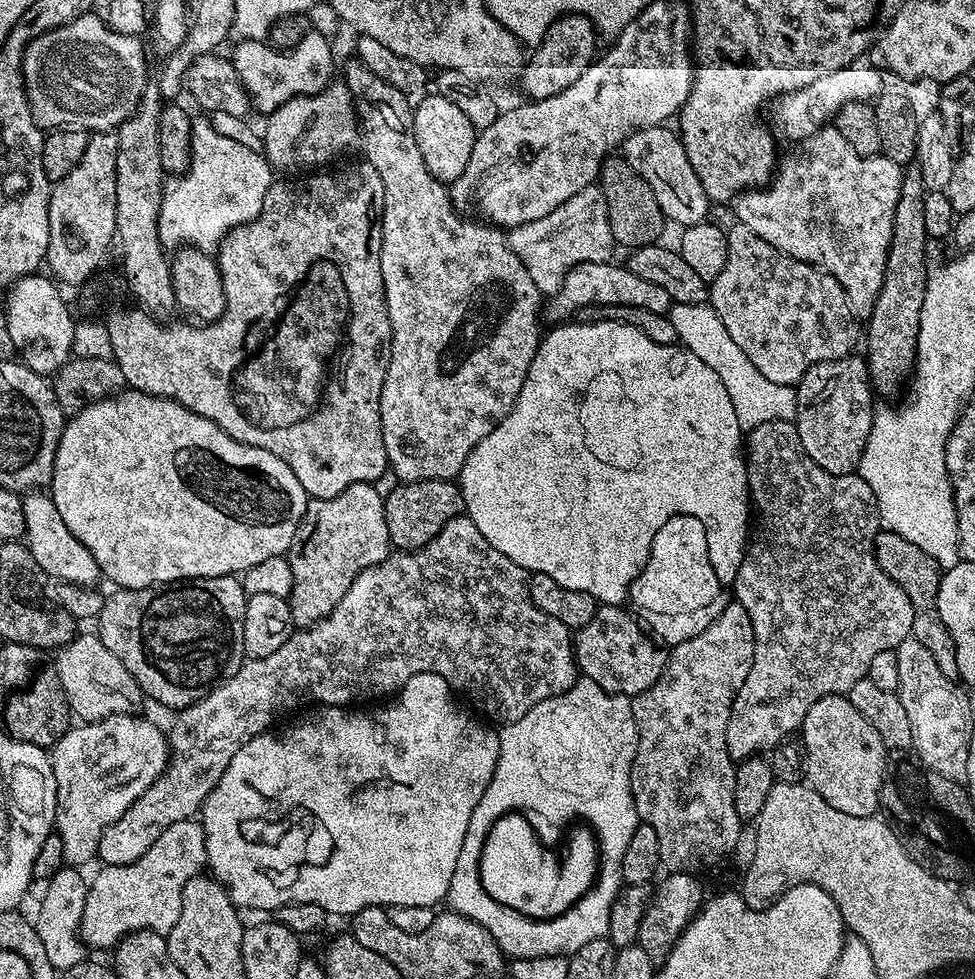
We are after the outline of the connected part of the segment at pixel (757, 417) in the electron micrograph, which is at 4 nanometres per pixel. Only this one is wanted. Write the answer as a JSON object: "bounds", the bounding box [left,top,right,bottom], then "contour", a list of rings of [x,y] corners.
{"bounds":[668,304,797,431],"contour":[[[673,304],[669,308],[668,315],[681,345],[695,357],[701,358],[702,362],[705,362],[710,370],[714,370],[714,374],[721,379],[722,384],[726,387],[726,392],[730,395],[730,402],[733,403],[735,418],[738,420],[741,431],[752,431],[765,422],[795,421],[797,414],[795,389],[791,385],[774,383],[770,379],[764,378],[746,354],[735,345],[730,334],[726,333],[726,328],[710,304]]]}

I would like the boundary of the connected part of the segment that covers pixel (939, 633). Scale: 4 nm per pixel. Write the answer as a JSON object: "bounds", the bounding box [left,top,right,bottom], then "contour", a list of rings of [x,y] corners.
{"bounds":[872,530,955,678],"contour":[[[887,530],[877,531],[872,549],[878,566],[891,580],[898,582],[898,586],[902,586],[902,590],[906,590],[906,598],[910,598],[910,606],[914,606],[912,635],[918,642],[922,642],[922,646],[926,646],[926,650],[930,650],[930,654],[934,654],[934,662],[938,662],[942,674],[946,674],[949,678],[955,677],[954,642],[936,609],[936,595],[942,575],[942,569],[938,566],[938,562],[934,562],[934,558],[930,558],[930,554],[926,554],[926,550],[914,546],[914,542],[906,542],[906,538],[902,538],[902,534],[894,534]]]}

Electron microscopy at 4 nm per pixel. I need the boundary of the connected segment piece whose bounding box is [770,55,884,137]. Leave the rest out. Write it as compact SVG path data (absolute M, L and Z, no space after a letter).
M867 55L860 56L846 67L824 74L817 81L810 82L809 86L777 97L770 106L775 126L773 129L781 137L788 132L805 132L810 137L821 127L822 122L818 118L833 119L846 102L873 101L883 91L883 71L878 66L877 69L868 59Z

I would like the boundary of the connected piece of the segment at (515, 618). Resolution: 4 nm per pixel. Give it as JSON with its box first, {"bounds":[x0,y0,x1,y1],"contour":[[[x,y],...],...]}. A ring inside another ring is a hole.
{"bounds":[98,514,578,866],"contour":[[[467,514],[450,518],[450,522],[446,522],[446,526],[442,526],[442,530],[426,547],[393,551],[378,566],[370,566],[366,570],[362,570],[362,574],[358,574],[358,578],[354,578],[350,590],[346,590],[342,602],[338,602],[338,606],[334,606],[334,610],[329,616],[322,618],[310,628],[293,631],[292,637],[286,642],[282,642],[282,647],[274,650],[274,654],[266,654],[266,658],[258,658],[257,660],[245,659],[242,667],[213,692],[206,694],[201,700],[191,704],[189,708],[179,709],[175,713],[176,721],[172,724],[172,732],[170,728],[167,733],[168,746],[171,752],[168,764],[164,767],[164,773],[157,778],[154,786],[150,786],[150,790],[146,790],[146,794],[142,794],[142,798],[138,798],[129,806],[126,814],[122,814],[122,818],[118,818],[104,831],[102,842],[98,842],[99,859],[104,864],[113,864],[114,866],[134,862],[138,858],[142,858],[142,854],[146,854],[146,850],[150,850],[150,846],[154,846],[154,842],[158,842],[158,838],[162,838],[162,830],[174,826],[174,822],[193,819],[203,808],[204,799],[211,794],[214,786],[218,786],[222,774],[226,774],[226,766],[230,766],[230,758],[234,758],[234,754],[238,754],[238,750],[242,750],[242,746],[246,746],[246,742],[250,742],[255,736],[260,736],[269,731],[275,725],[272,723],[279,716],[294,711],[299,704],[306,703],[311,696],[317,700],[315,703],[320,706],[348,706],[353,702],[360,702],[356,700],[372,700],[375,696],[386,695],[387,692],[399,693],[404,683],[410,678],[414,678],[414,674],[433,672],[434,674],[442,674],[442,678],[446,678],[446,682],[451,686],[453,693],[459,694],[461,697],[464,695],[473,704],[471,707],[481,717],[489,716],[489,718],[484,718],[489,721],[497,720],[497,725],[503,726],[522,718],[522,714],[526,714],[534,706],[538,706],[538,702],[542,702],[546,698],[554,698],[558,694],[570,690],[576,685],[578,679],[573,633],[562,622],[558,622],[557,619],[544,614],[542,610],[538,610],[534,602],[531,601],[531,594],[528,592],[529,579],[529,573],[525,572],[522,566],[510,562],[510,558],[506,558],[506,554],[494,550],[494,546],[490,546],[490,542],[486,542],[486,538],[482,538],[482,534],[478,534],[478,526],[474,526],[474,522]]]}

